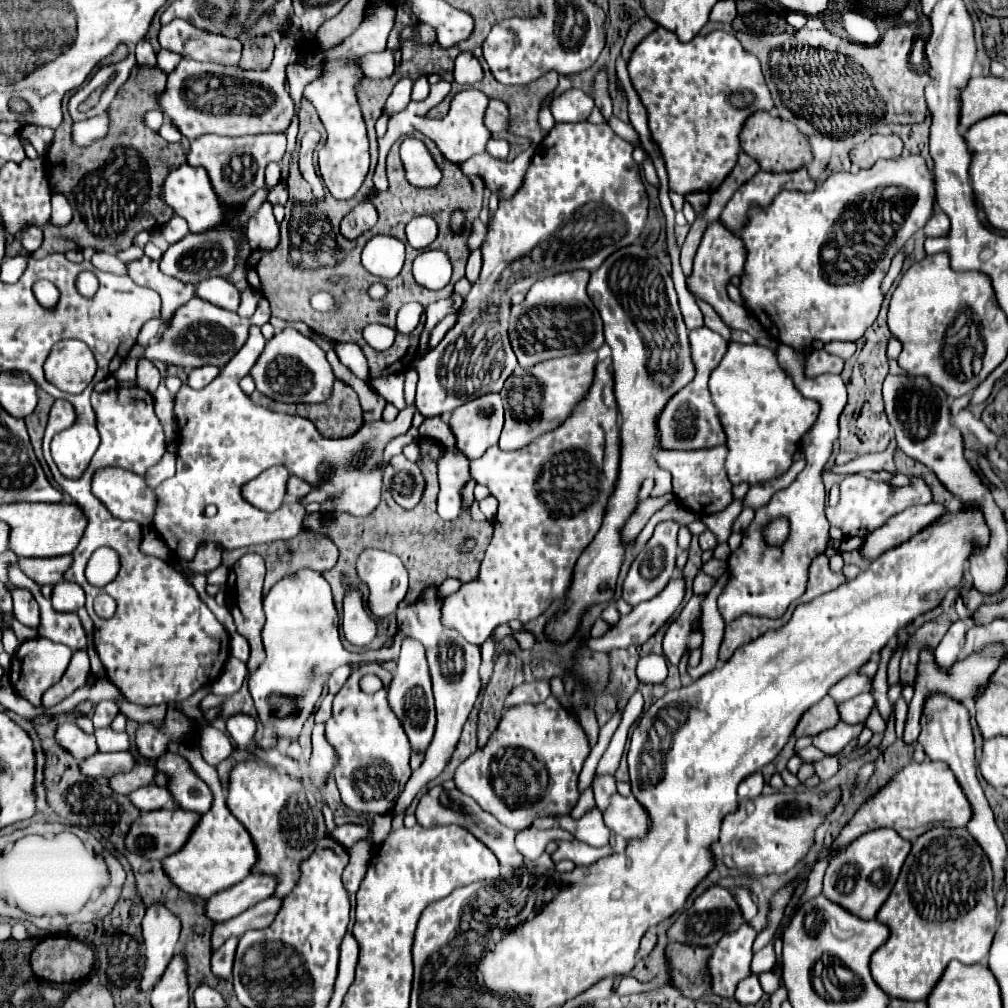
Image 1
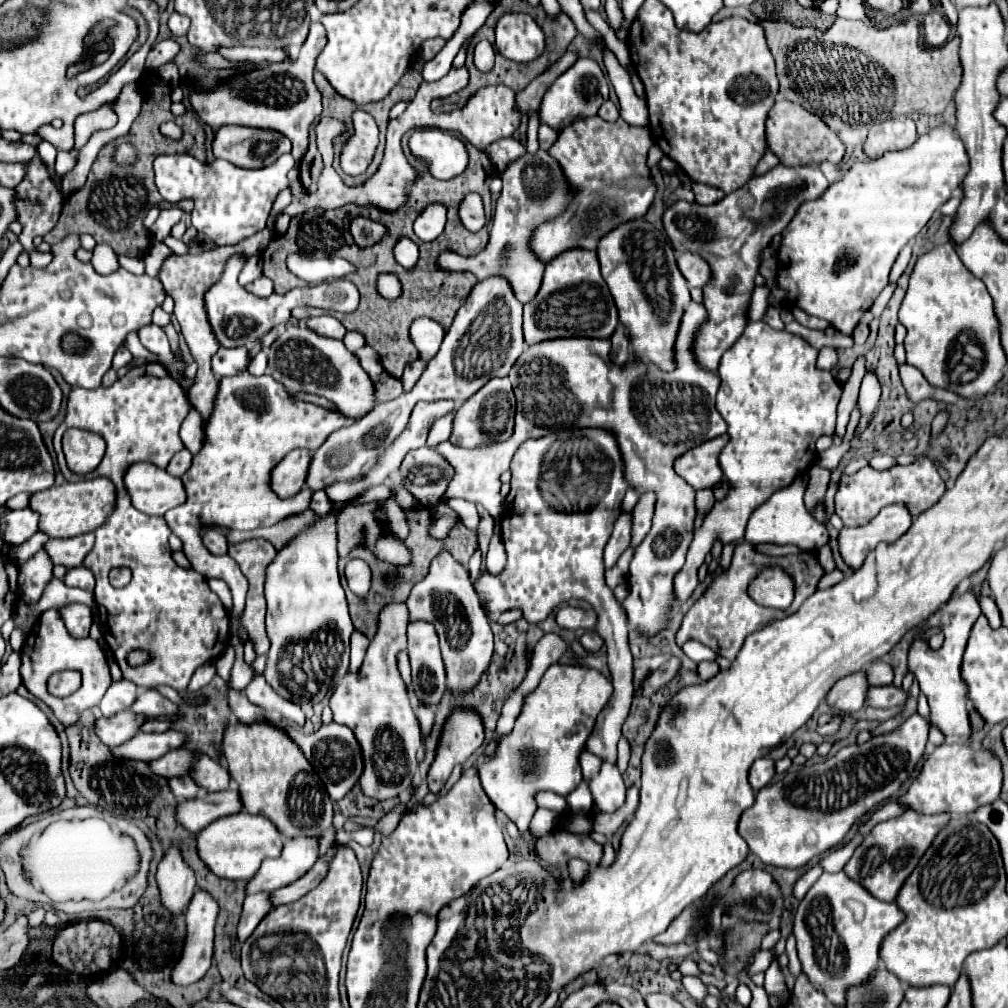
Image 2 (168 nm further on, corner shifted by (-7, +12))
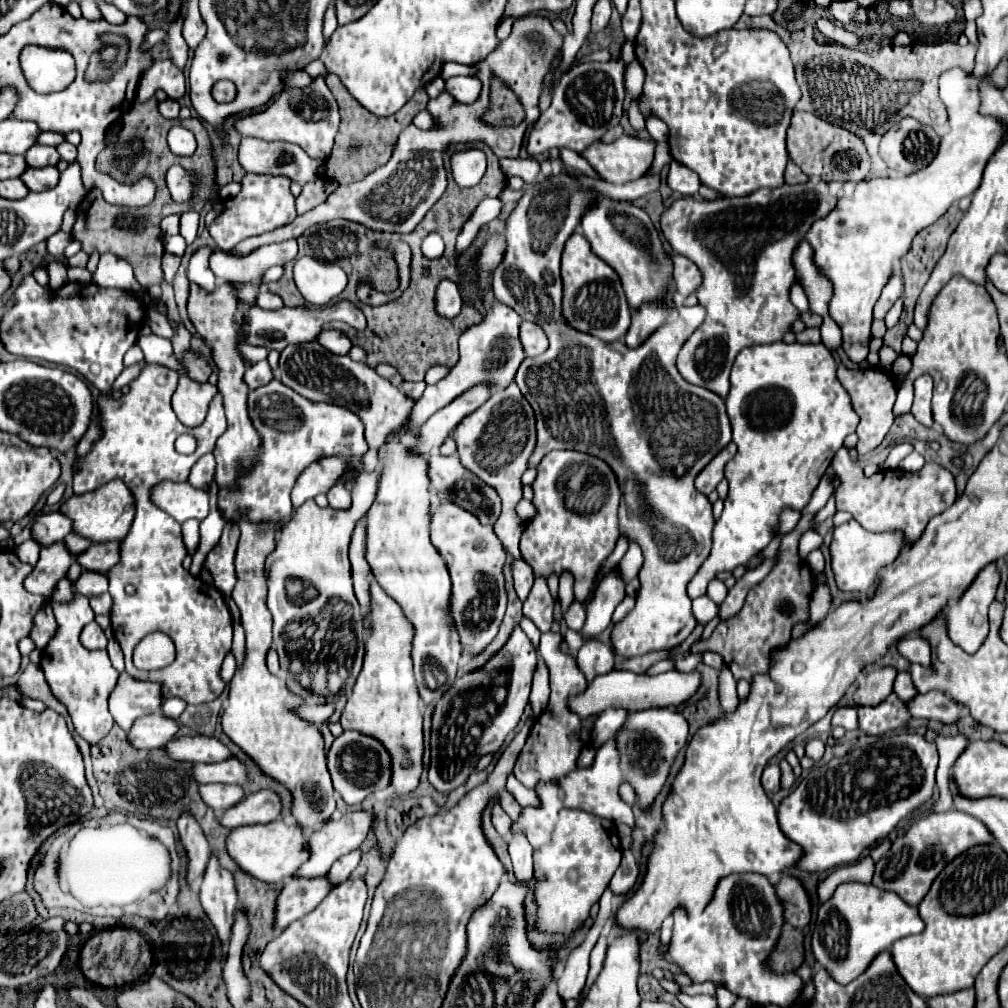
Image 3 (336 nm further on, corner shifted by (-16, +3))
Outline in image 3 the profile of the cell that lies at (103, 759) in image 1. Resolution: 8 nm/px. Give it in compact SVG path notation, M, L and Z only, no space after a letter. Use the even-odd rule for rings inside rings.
M182 736L182 738L174 738L172 742L168 742L168 746L164 746L164 752L172 758L172 760L180 760L180 762L222 762L232 758L230 750L218 742L216 738L208 738L208 736Z

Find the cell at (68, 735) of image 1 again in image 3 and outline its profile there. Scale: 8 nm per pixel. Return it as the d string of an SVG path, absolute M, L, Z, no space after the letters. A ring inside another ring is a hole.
M156 712L142 716L132 724L132 730L128 730L128 742L132 742L132 746L136 746L138 750L154 750L170 742L176 732L178 722Z

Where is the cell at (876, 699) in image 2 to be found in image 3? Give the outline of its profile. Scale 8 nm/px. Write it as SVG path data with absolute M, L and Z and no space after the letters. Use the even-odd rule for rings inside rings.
M928 692L928 694L916 694L916 698L906 702L912 718L924 718L924 720L940 720L946 724L952 724L960 718L960 704L954 704L946 694L942 692Z

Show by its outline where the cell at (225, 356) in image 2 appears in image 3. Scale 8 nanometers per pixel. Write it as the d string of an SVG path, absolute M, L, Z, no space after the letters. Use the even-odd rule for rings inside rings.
M268 360L256 362L256 366L252 366L250 362L246 362L244 382L248 384L248 388L250 388L250 390L254 390L254 388L258 388L258 386L262 386L262 384L268 384L272 378L274 378L274 372L270 370Z

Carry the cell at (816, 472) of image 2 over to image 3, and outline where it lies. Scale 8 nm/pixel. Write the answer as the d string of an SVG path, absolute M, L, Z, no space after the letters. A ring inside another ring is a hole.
M806 514L800 519L800 524L796 526L796 530L792 534L786 534L786 538L782 538L778 554L776 554L776 564L770 570L770 574L756 584L748 596L746 602L742 606L742 610L730 618L730 620L722 620L716 630L714 636L708 640L696 640L690 648L692 654L696 652L718 652L724 656L724 662L728 664L728 668L732 670L732 674L736 678L750 678L756 672L766 672L770 666L770 650L776 646L782 646L790 640L790 632L794 628L794 624L798 622L810 622L810 596L814 592L814 576L810 572L810 568L806 564L802 564L800 556L798 556L798 536L803 534L812 525L815 515ZM788 600L794 606L792 614L782 614L778 610L780 602Z

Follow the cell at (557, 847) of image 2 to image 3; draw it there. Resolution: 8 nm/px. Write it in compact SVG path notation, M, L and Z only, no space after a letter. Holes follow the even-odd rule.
M560 810L552 842L534 852L534 874L538 878L536 928L542 932L572 934L586 920L592 904L600 900L604 888L610 884L610 878L620 866L620 858L620 838L610 820L602 820L584 810ZM570 876L576 876L576 880L572 882Z

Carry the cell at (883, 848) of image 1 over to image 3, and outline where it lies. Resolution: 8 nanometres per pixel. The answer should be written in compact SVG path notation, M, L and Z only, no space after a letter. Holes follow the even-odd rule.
M960 810L928 814L916 820L904 836L892 842L892 848L888 850L888 854L884 854L884 858L876 862L872 884L882 890L896 892L900 894L904 902L908 902L910 906L916 906L928 892L932 880L940 874L940 870L952 858L956 858L960 852L976 844L988 844L988 842L994 842L994 840L990 832L984 828L984 824Z

